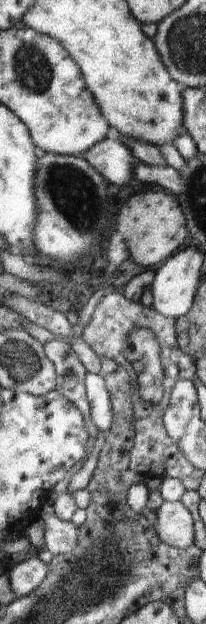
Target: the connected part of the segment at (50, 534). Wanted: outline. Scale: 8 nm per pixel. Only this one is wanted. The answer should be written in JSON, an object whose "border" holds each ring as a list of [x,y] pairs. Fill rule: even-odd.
{"border":[[[51,505],[43,510],[45,549],[53,556],[70,552],[77,543],[78,527],[72,521],[60,520]]]}

